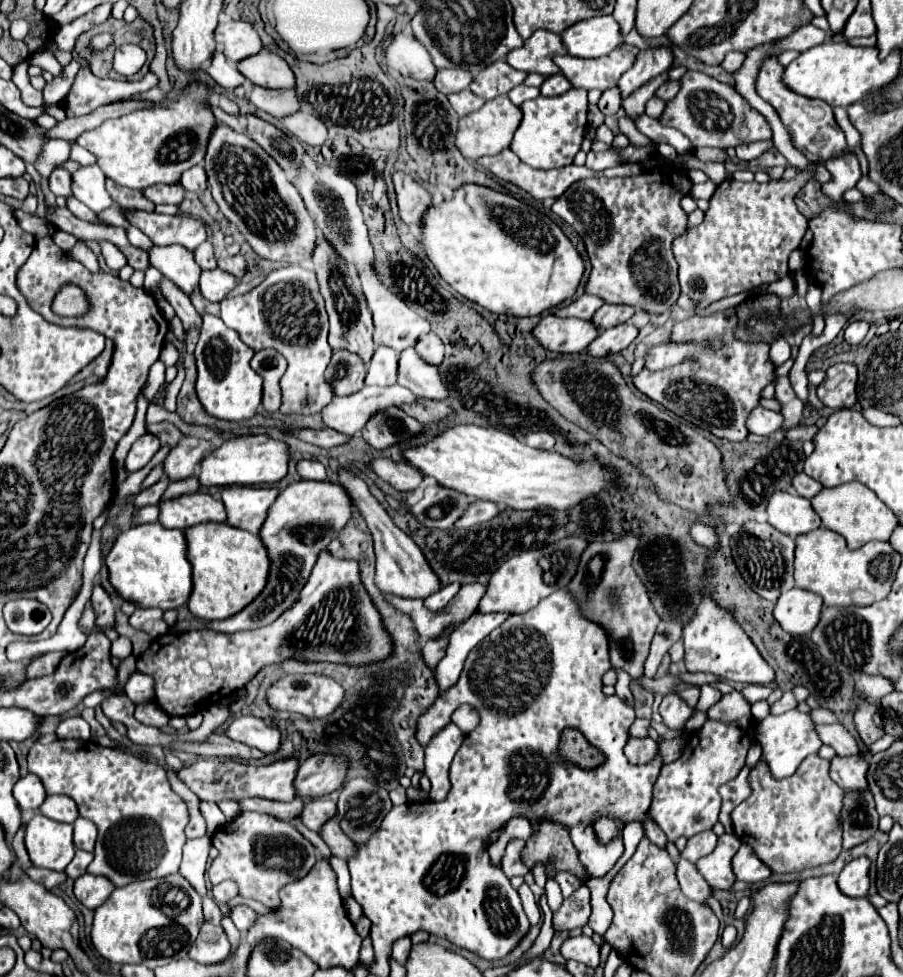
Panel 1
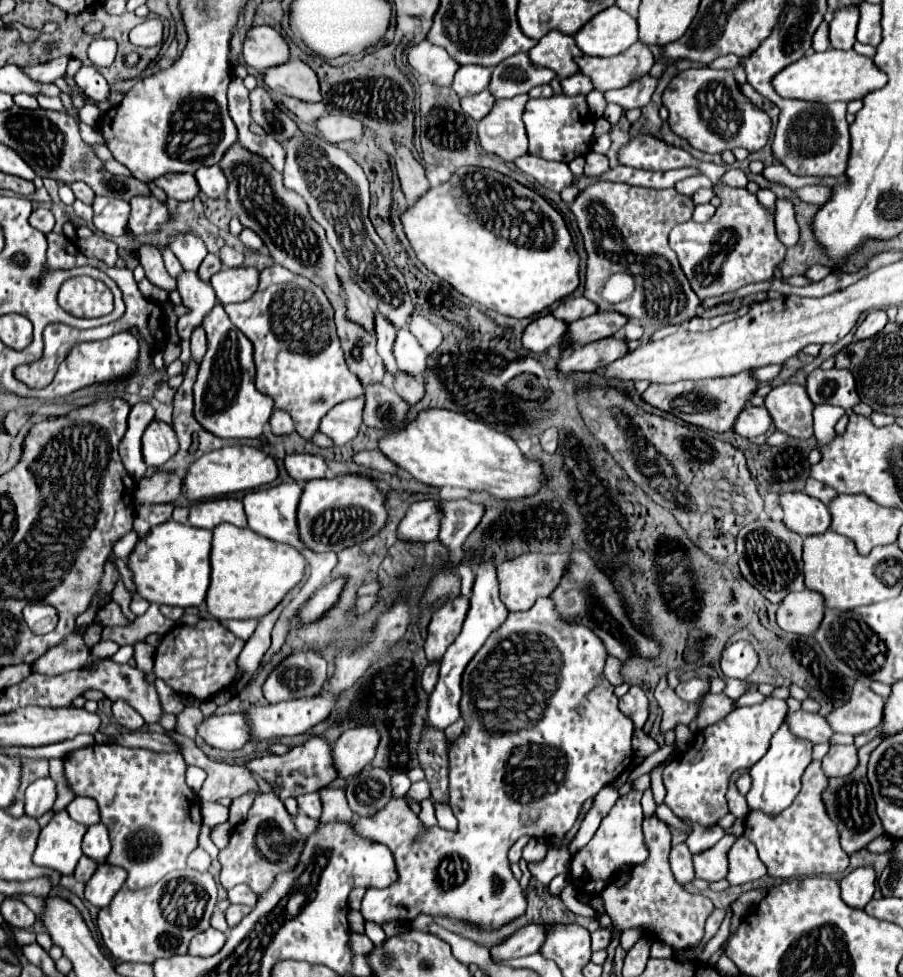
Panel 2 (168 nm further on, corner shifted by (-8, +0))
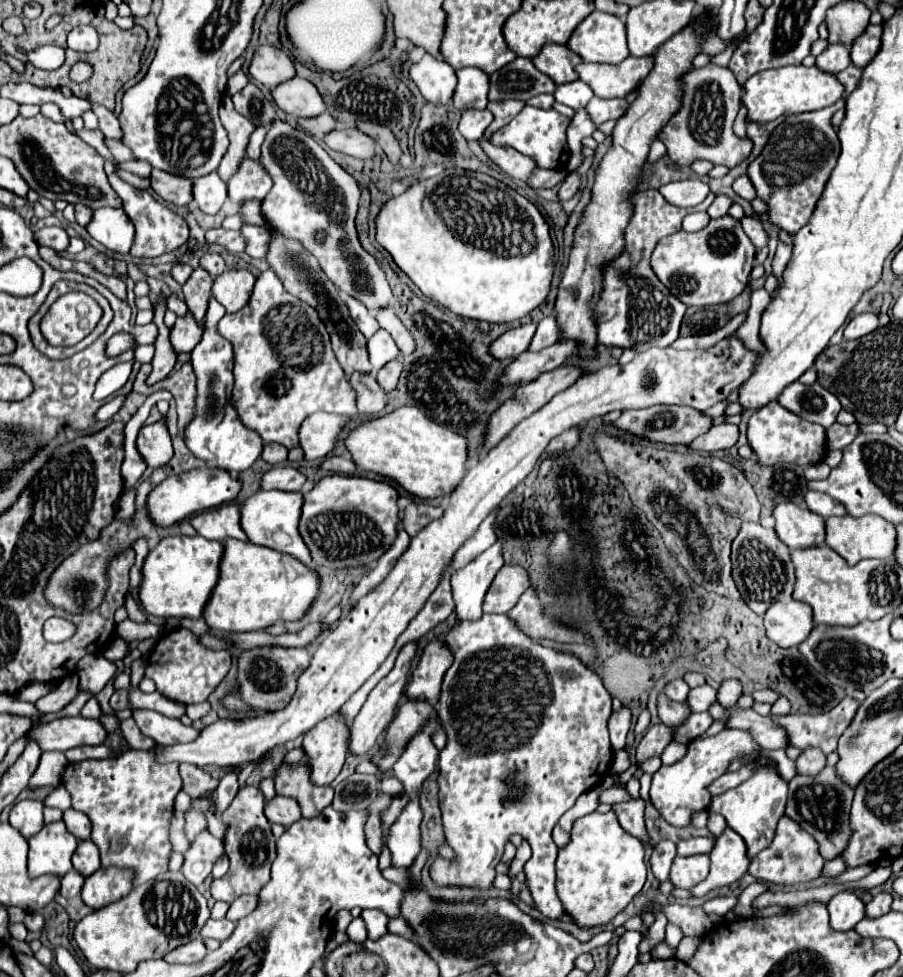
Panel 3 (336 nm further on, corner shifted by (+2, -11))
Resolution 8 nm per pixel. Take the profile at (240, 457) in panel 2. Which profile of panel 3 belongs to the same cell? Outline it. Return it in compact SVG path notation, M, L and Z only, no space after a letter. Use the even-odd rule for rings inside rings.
M193 469L181 475L173 475L167 477L163 483L159 483L149 495L147 495L147 515L149 519L157 525L157 527L171 527L183 519L187 519L189 515L197 513L197 511L205 511L211 507L219 507L223 503L229 503L237 497L241 489L241 483L229 475L227 471L221 469Z

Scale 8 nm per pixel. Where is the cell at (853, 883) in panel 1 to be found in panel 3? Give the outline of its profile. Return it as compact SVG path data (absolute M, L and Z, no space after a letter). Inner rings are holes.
M843 891L827 903L827 911L835 931L851 931L865 917L865 903L853 891Z

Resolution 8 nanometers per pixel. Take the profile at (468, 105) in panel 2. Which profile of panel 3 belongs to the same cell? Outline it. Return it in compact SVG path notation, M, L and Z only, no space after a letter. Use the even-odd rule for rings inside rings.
M483 109L483 111L463 111L461 121L459 121L459 131L467 141L479 141L483 137L483 133L487 131L487 127L491 125L491 111Z

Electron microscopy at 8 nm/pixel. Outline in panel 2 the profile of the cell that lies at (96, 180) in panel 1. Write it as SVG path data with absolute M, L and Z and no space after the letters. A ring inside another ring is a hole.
M95 196L93 200L93 224L107 236L123 236L129 216L129 204L107 196Z

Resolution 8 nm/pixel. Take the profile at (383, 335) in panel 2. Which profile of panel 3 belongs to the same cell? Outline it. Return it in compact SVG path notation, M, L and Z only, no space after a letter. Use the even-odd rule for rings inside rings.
M347 297L347 307L349 307L349 313L351 313L353 321L357 323L359 331L361 331L365 337L371 337L371 335L379 329L377 319L373 317L371 311L367 311L367 307L363 307L363 303L359 303L357 299Z

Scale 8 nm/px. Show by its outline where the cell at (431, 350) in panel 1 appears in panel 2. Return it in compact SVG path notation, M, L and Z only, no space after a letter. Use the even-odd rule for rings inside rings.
M415 314L415 316L409 320L407 328L409 328L409 332L417 338L417 342L419 342L429 354L433 354L433 352L441 346L441 340L443 340L441 330L439 330L435 324L431 324L427 318L423 318L421 314Z

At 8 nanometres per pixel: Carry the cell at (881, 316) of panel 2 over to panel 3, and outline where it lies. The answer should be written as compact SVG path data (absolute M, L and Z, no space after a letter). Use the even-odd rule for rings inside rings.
M861 313L861 315L855 315L847 323L843 335L845 335L845 339L859 339L859 337L875 331L877 325L879 325L879 319L875 313Z

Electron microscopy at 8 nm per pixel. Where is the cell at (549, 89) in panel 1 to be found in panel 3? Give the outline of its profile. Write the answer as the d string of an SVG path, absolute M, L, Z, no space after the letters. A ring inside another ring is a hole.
M577 79L577 81L565 83L565 85L557 85L553 95L555 95L555 99L559 103L565 103L565 105L569 105L573 109L583 109L591 101L593 91L591 91L591 87L587 83Z

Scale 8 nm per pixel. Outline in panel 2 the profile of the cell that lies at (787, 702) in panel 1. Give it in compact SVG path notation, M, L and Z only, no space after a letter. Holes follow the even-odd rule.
M769 696L763 704L735 708L721 722L697 732L691 748L677 754L663 770L663 784L667 790L665 804L673 814L701 826L715 826L725 814L729 814L725 794L731 774L739 768L751 768L765 756L769 740L785 720L787 712L789 706L785 700Z

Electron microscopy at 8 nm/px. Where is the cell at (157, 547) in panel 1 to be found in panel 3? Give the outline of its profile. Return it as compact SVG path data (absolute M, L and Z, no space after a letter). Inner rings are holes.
M201 535L163 537L159 545L153 551L149 551L143 565L143 583L139 587L139 599L143 609L159 617L199 619L217 585L221 557L221 541L207 541Z

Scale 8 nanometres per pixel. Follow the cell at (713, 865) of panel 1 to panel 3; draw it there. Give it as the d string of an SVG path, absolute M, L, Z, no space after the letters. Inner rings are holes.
M689 855L675 857L669 873L669 881L673 887L691 889L699 881L703 881L709 873L709 855Z

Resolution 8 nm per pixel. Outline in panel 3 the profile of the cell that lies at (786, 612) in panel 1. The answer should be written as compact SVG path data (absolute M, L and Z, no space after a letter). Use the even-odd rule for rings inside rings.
M789 601L789 603L775 603L765 611L765 627L767 637L775 641L779 647L795 647L815 627L811 607L807 603Z

